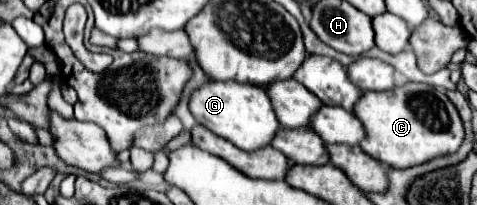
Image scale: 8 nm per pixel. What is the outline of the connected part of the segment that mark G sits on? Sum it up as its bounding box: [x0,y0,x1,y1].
[188,81,280,151]

